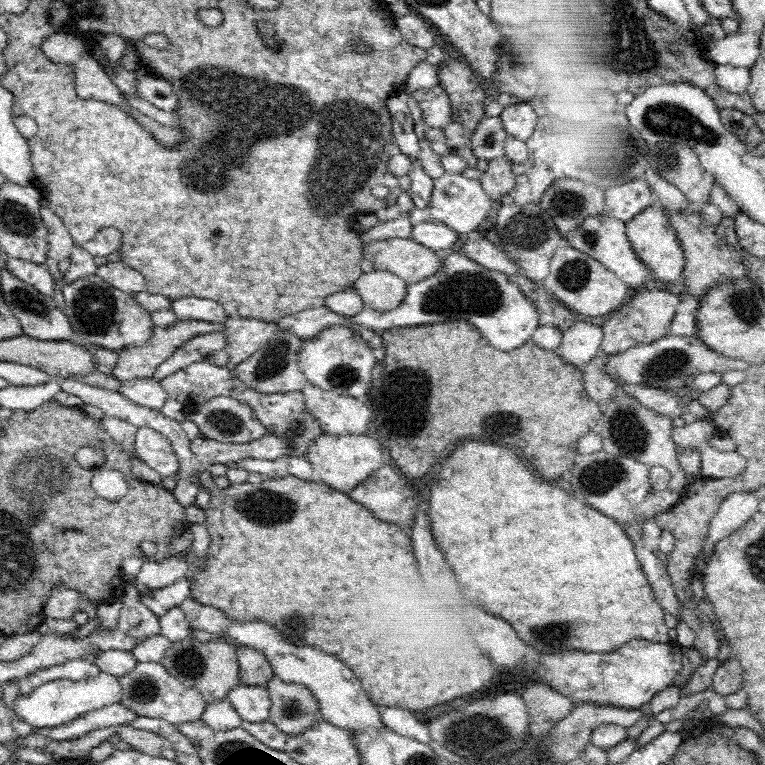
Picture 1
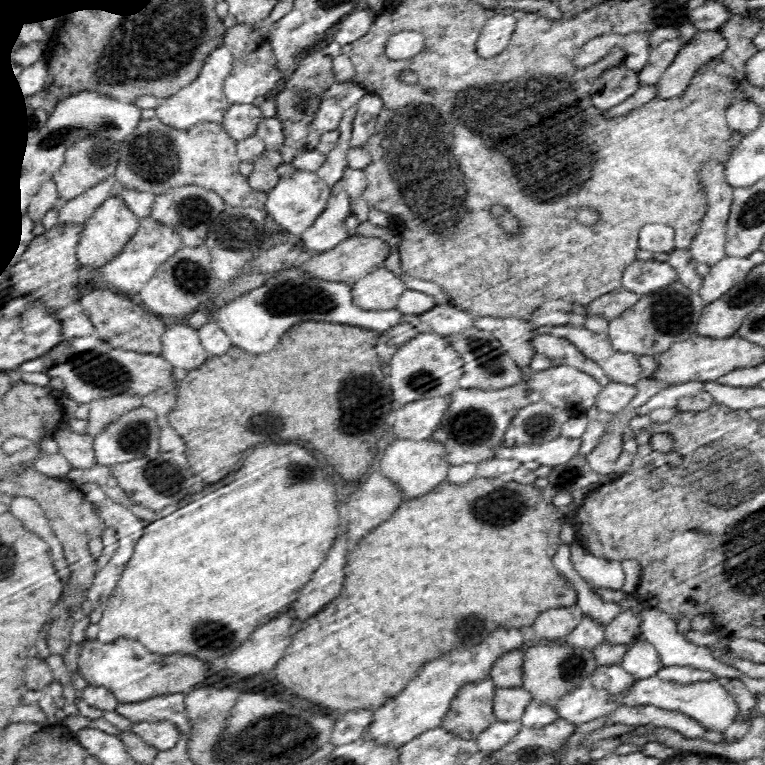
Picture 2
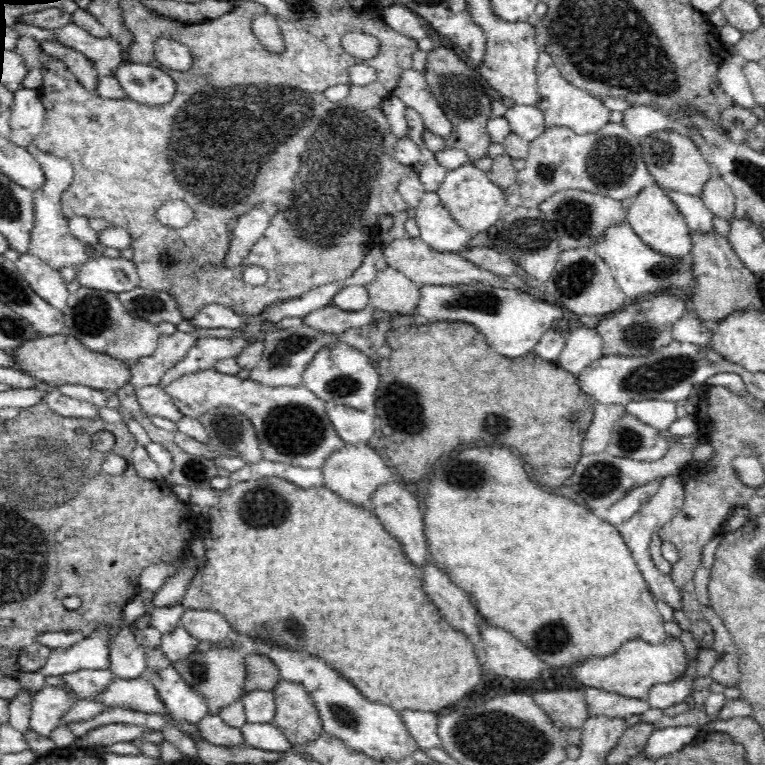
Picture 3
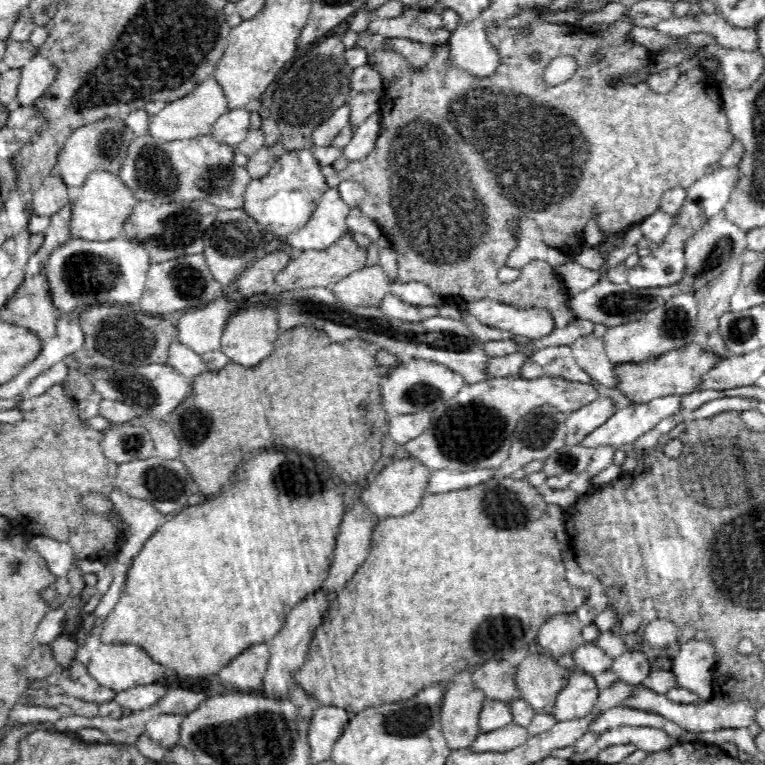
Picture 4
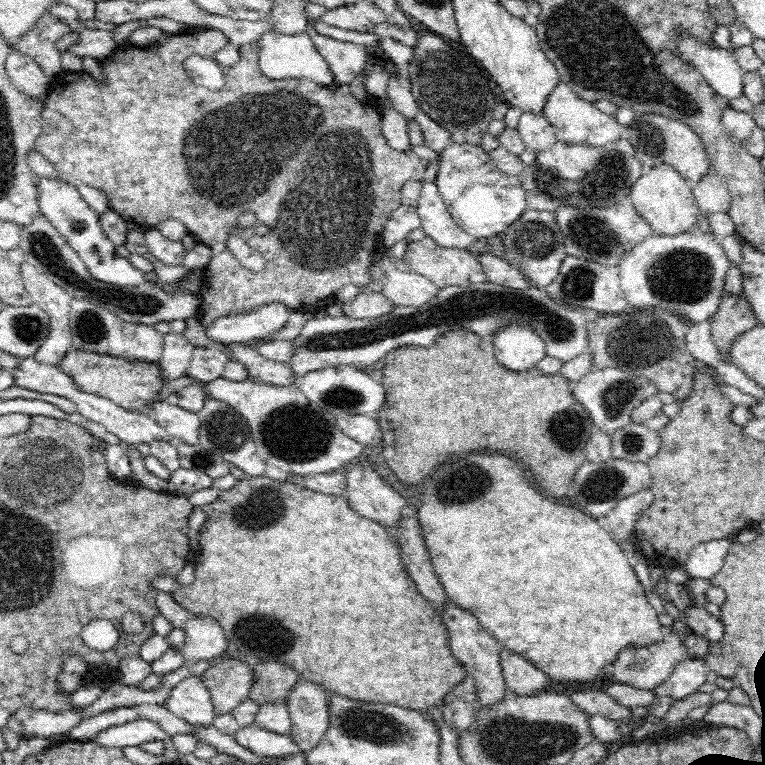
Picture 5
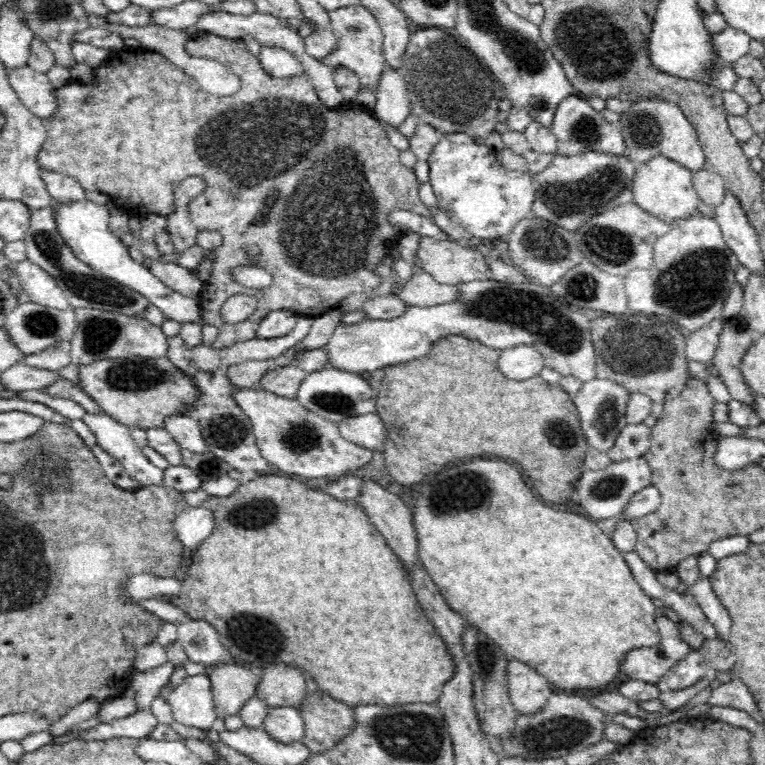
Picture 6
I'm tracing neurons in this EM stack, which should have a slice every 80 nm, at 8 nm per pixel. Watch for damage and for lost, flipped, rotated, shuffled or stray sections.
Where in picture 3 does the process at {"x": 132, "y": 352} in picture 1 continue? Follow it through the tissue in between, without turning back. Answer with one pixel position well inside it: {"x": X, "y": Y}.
{"x": 170, "y": 350}

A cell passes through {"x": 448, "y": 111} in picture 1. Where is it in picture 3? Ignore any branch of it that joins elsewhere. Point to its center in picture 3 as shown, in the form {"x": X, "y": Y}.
{"x": 412, "y": 87}

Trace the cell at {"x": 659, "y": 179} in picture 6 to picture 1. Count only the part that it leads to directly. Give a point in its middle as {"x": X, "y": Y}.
{"x": 651, "y": 234}

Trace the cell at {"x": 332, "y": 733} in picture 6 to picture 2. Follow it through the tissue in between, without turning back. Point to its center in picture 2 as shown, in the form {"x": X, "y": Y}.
{"x": 471, "y": 711}

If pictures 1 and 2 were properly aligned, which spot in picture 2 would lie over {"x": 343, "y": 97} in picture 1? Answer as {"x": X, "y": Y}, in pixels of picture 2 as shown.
{"x": 421, "y": 97}

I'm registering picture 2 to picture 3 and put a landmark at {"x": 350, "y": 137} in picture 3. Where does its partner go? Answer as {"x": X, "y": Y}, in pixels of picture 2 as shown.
{"x": 414, "y": 137}

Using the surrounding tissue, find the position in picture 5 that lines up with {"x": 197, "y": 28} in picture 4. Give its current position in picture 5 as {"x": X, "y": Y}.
{"x": 567, "y": 28}

